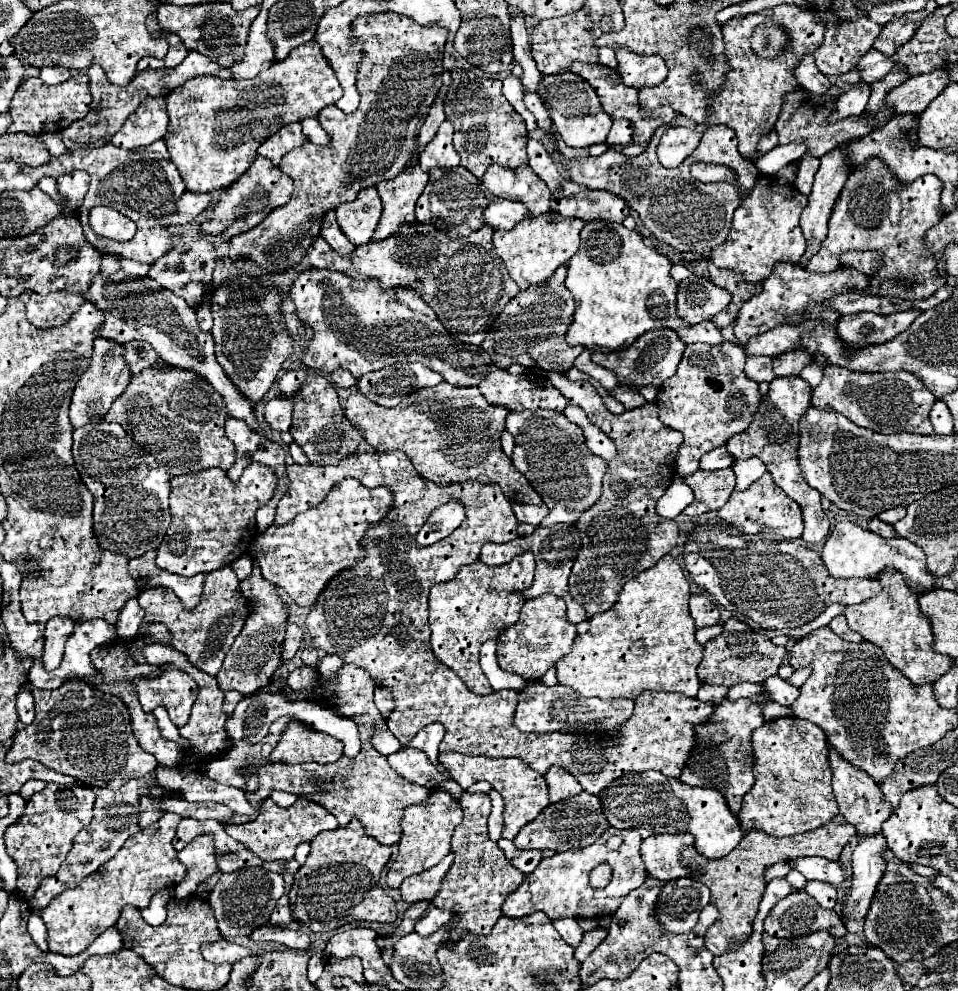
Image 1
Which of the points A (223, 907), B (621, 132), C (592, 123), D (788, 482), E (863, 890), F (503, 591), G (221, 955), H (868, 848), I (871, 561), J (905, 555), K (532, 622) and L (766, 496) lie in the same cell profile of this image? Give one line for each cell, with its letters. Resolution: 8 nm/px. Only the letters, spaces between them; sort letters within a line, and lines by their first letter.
A
B
C
D
E H
F
G
I J
K
L

